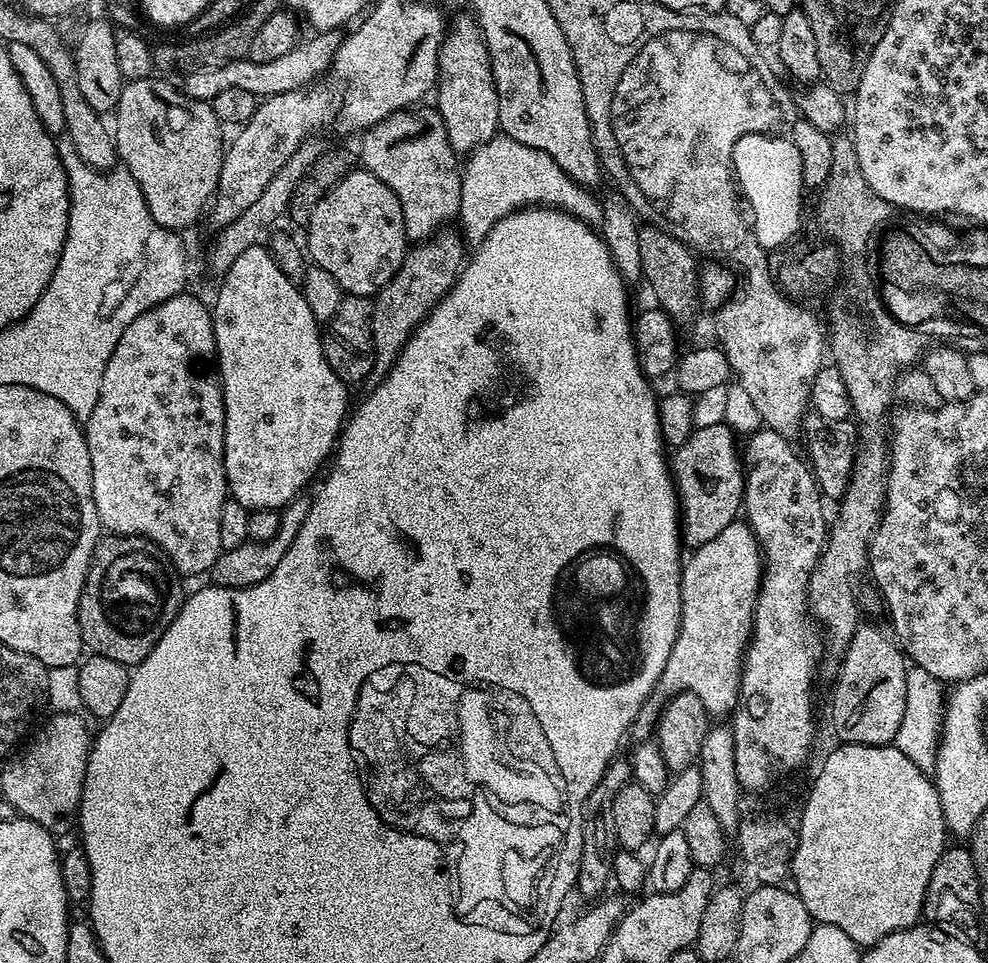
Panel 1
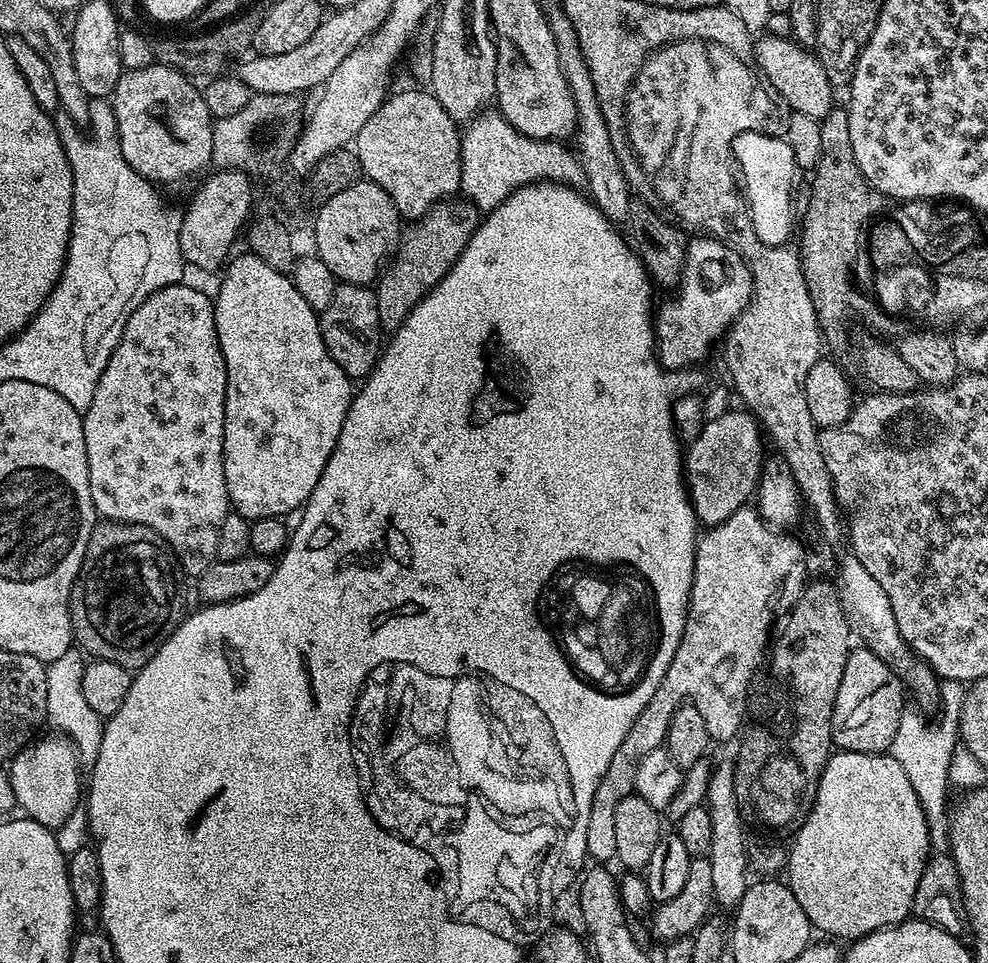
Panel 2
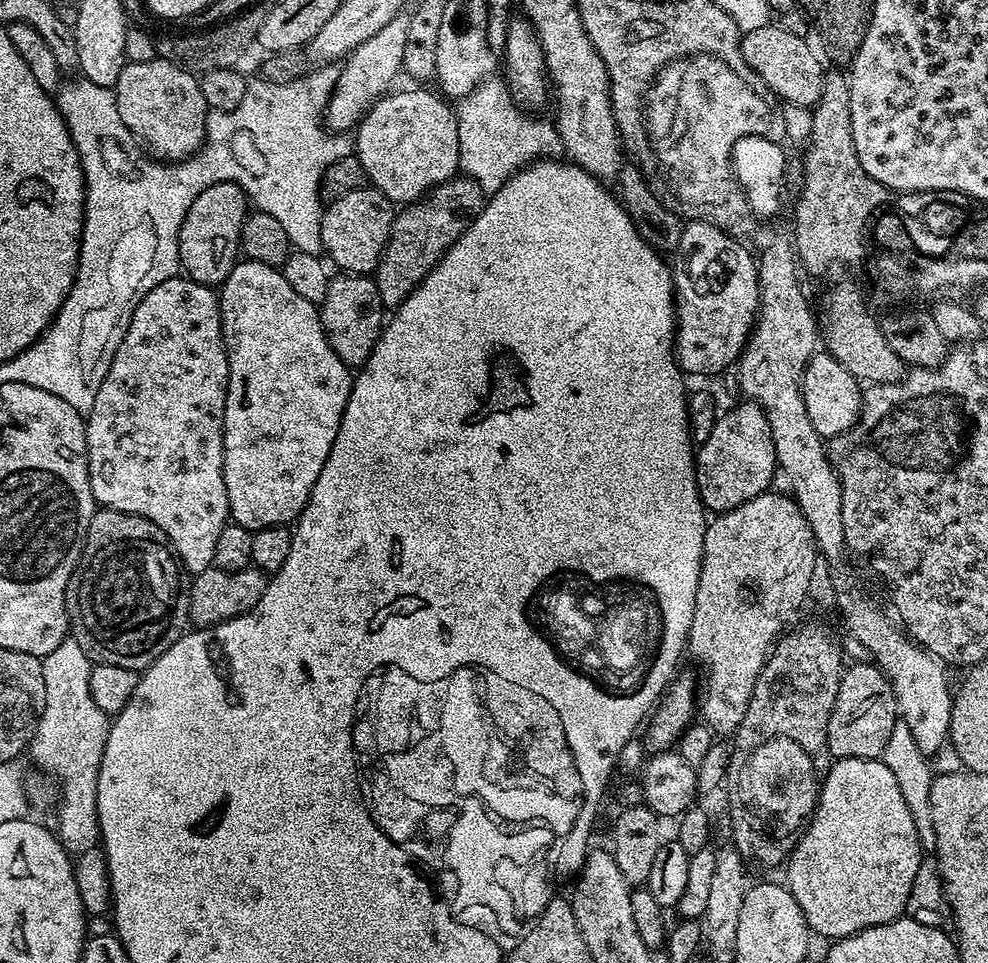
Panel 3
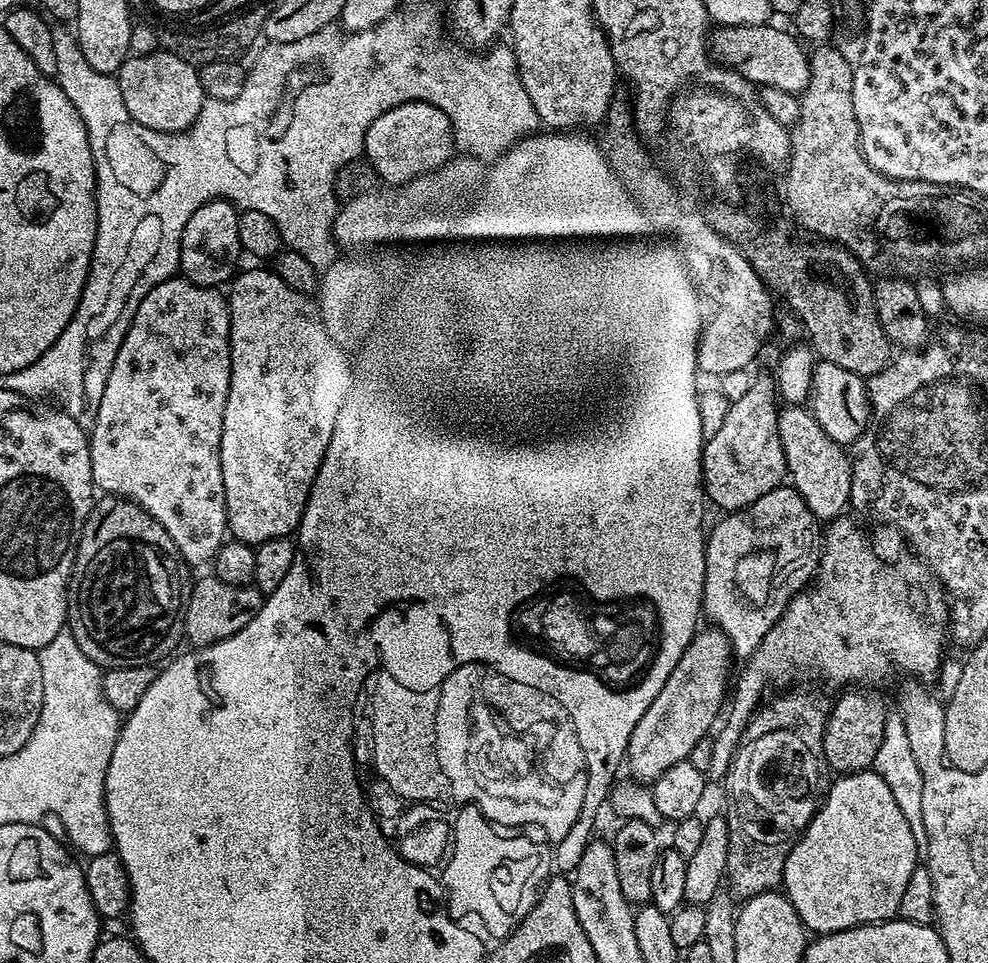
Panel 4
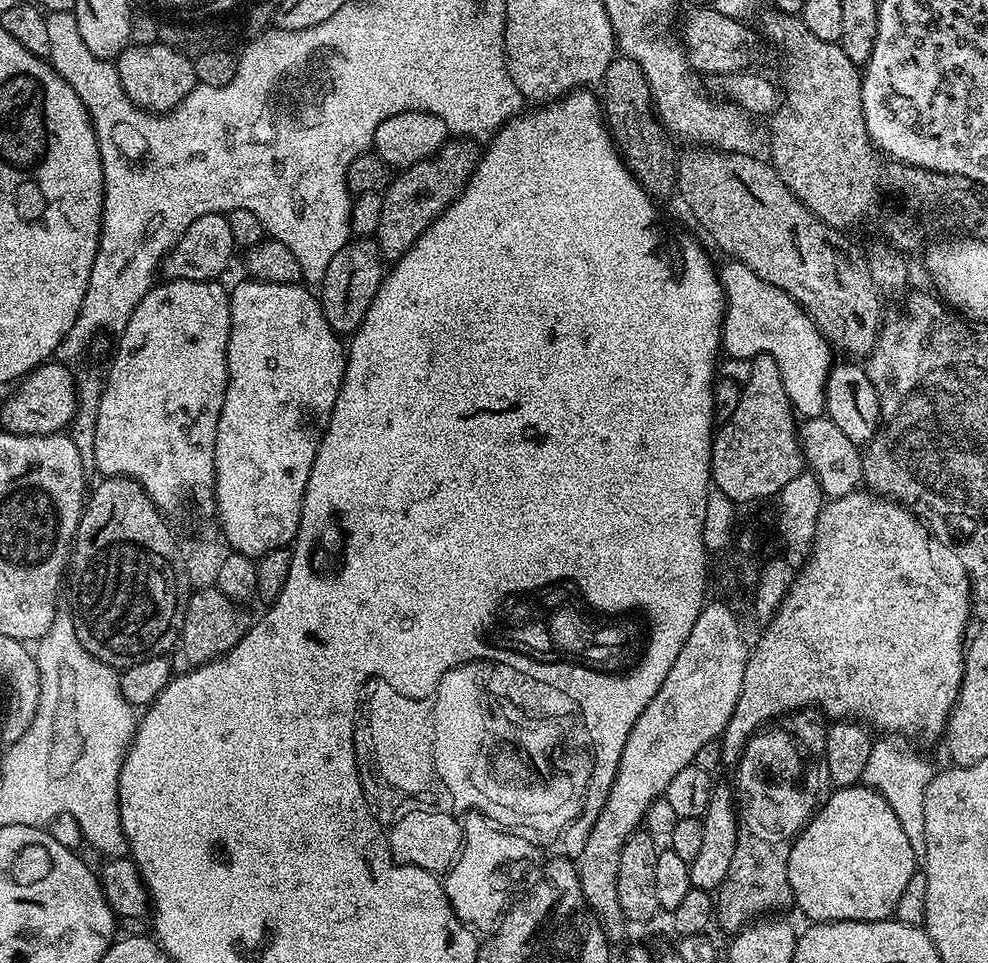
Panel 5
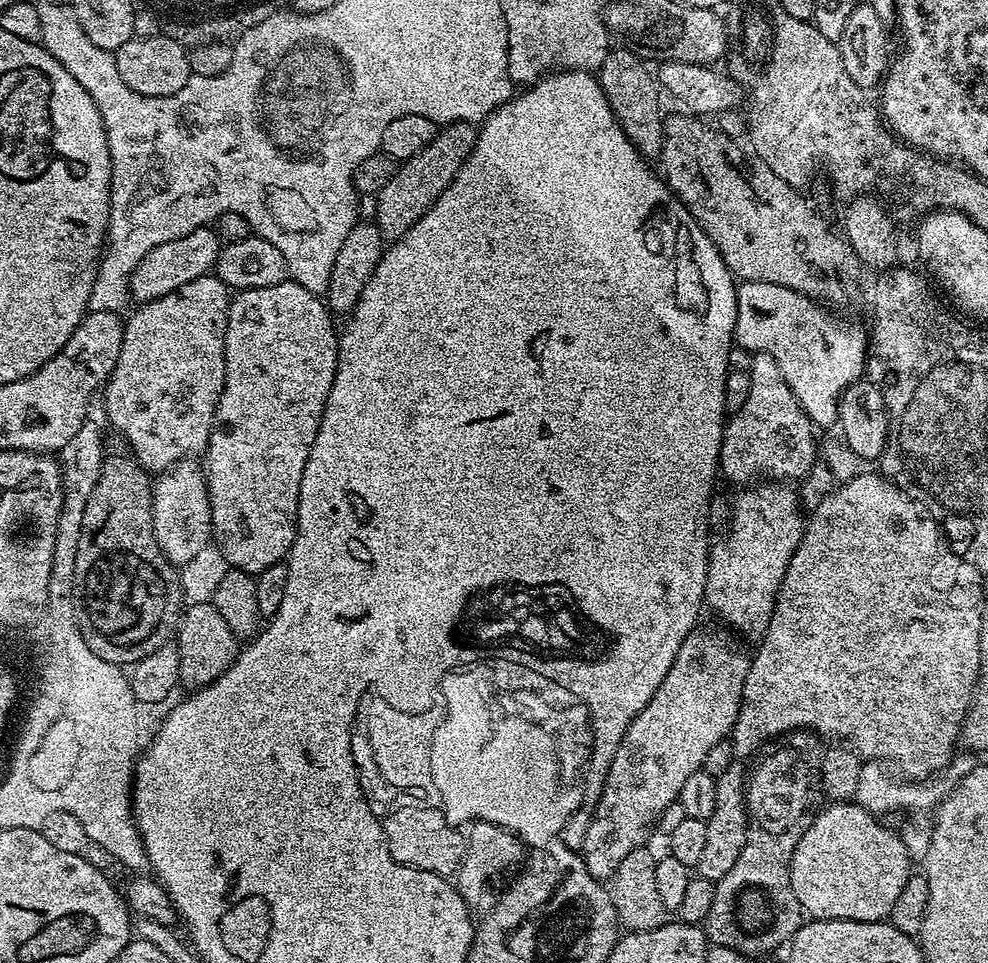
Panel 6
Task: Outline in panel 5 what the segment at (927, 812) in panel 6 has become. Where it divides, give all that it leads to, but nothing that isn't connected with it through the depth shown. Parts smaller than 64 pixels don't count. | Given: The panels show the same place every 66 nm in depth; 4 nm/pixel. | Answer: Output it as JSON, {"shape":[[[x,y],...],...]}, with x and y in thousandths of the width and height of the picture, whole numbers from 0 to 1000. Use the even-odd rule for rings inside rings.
{"shape":[[[896,761],[884,769],[877,800],[873,801],[873,813],[891,822],[898,835],[905,841],[909,852],[917,863],[917,870],[924,880],[926,893],[930,902],[939,897],[939,860],[936,846],[937,820],[943,814],[947,803],[946,795],[933,789],[922,777],[916,765],[907,761]]]}

